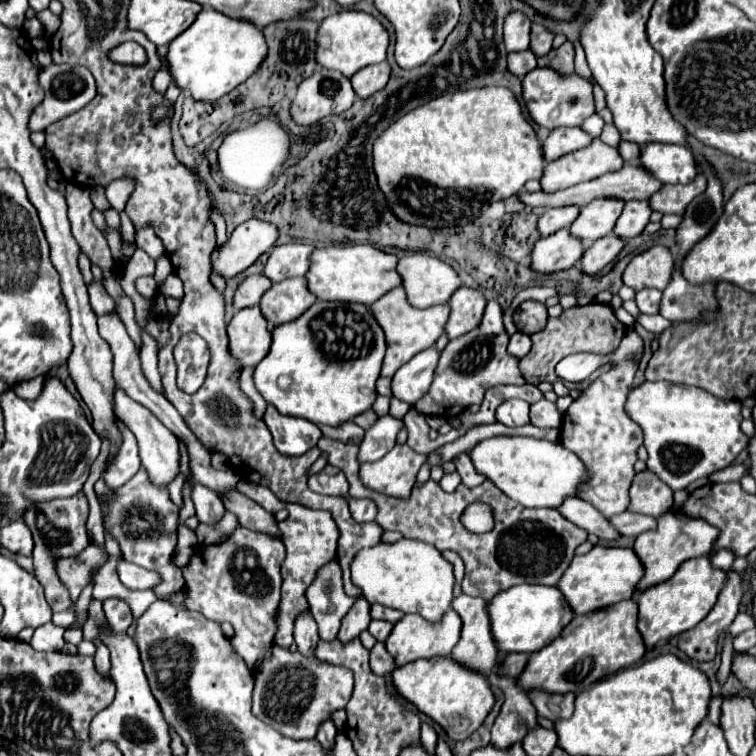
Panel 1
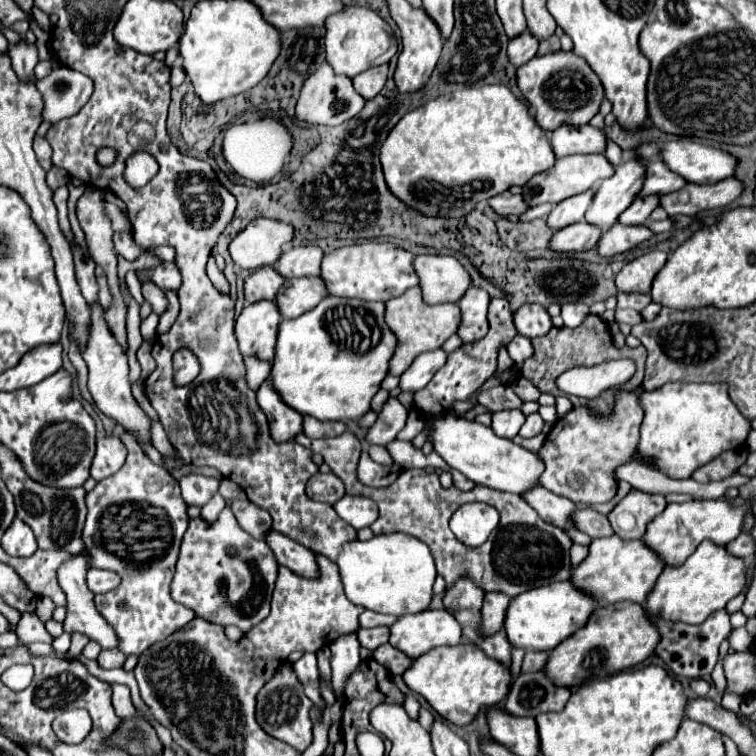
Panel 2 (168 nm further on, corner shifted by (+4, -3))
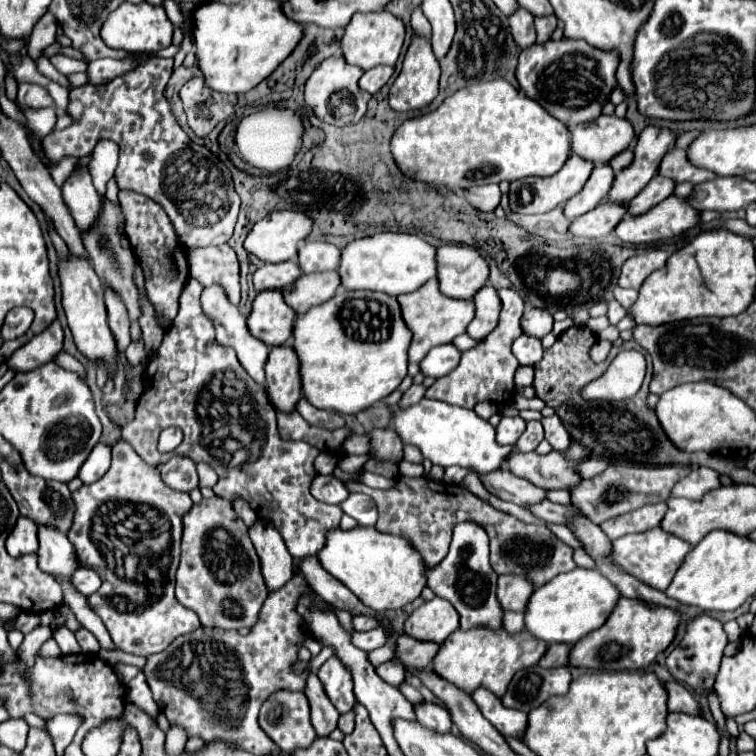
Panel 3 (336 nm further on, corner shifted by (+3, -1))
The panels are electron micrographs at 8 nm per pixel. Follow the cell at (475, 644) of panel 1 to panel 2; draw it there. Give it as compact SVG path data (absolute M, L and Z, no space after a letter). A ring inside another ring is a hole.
M486 593L482 607L482 633L492 635L504 627L510 597L506 593Z

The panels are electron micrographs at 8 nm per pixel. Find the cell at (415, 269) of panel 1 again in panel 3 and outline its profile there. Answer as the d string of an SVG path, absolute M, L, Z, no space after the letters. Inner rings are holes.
M443 245L437 249L437 281L443 295L473 299L487 277L489 267L473 247Z

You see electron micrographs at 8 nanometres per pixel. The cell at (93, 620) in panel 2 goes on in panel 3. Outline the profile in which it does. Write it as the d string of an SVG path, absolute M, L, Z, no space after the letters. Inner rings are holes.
M39 525L37 555L39 555L39 567L45 573L59 577L61 581L67 581L67 583L71 583L73 571L81 567L67 535L63 535L61 531L53 531L53 527Z

